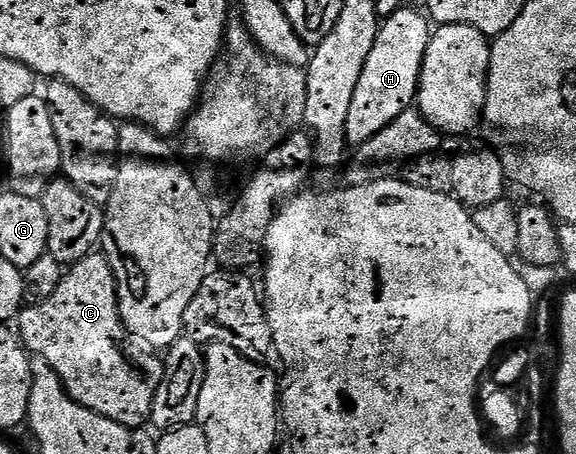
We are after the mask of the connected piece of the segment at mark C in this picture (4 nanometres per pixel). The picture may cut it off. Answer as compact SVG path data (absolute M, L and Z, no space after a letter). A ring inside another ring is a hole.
M92 252L81 258L63 273L60 288L56 288L52 296L43 302L31 301L16 319L16 333L34 358L42 358L52 367L73 402L79 402L84 408L121 426L142 428L149 423L152 400L156 400L156 392L160 388L164 362L159 355L158 358L154 355L157 353L143 348L122 323L118 285L105 253Z

